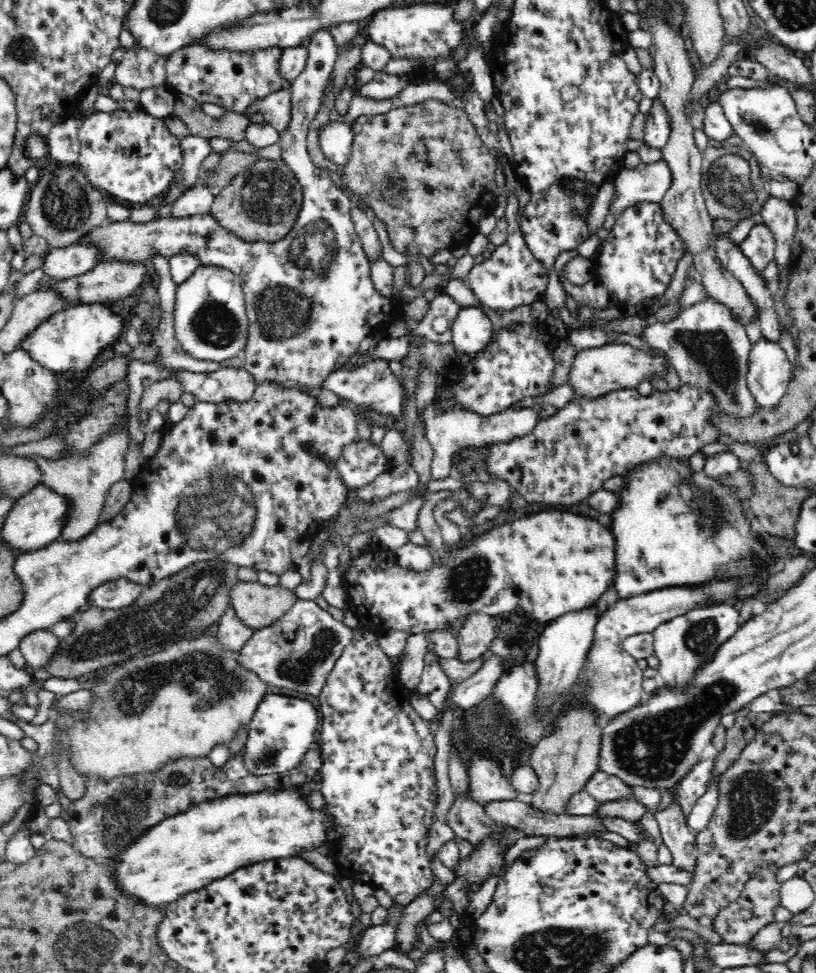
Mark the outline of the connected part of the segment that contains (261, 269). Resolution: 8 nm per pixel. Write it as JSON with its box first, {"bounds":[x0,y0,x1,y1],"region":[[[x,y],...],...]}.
{"bounds":[77,28,400,390],"region":[[[327,28],[316,30],[304,43],[306,62],[303,71],[292,82],[292,123],[290,128],[279,136],[282,147],[281,161],[289,168],[301,185],[302,206],[292,230],[278,242],[248,242],[222,228],[211,214],[188,216],[186,218],[153,219],[146,224],[132,221],[116,221],[100,225],[87,232],[77,240],[78,245],[98,251],[98,262],[126,262],[132,265],[146,266],[151,271],[154,258],[166,259],[177,255],[196,257],[202,265],[227,268],[236,273],[242,281],[245,294],[245,305],[249,326],[248,342],[241,355],[245,358],[244,367],[254,373],[256,382],[274,381],[286,387],[302,386],[319,390],[325,376],[338,368],[344,368],[355,358],[359,343],[366,337],[364,322],[372,316],[372,312],[382,312],[378,320],[394,322],[400,311],[400,303],[392,303],[380,296],[371,279],[371,264],[362,251],[351,213],[353,202],[338,188],[330,178],[330,173],[320,169],[310,161],[306,151],[306,135],[309,123],[314,120],[320,110],[320,100],[324,87],[329,86],[327,80],[332,74],[335,60],[340,52],[336,42]]]}

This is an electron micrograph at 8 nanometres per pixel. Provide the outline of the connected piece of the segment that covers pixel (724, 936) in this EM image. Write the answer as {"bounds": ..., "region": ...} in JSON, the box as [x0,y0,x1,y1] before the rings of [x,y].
{"bounds":[711,862,782,946],"region":[[[774,862],[758,865],[755,873],[745,882],[738,900],[718,914],[717,920],[711,925],[720,935],[722,943],[747,946],[758,931],[775,921],[774,908],[782,906],[781,884],[778,882],[780,867]]]}

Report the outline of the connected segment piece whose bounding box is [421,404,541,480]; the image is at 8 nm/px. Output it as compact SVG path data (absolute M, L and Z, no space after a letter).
M433 406L421 413L424 421L424 434L426 440L433 447L434 458L431 463L430 476L432 480L446 480L452 476L453 454L459 447L476 446L484 443L512 442L516 438L524 438L534 430L540 422L540 416L536 410L523 408L518 411L508 410L502 414L494 414L493 417L480 418L466 410L446 410L446 413L438 413Z

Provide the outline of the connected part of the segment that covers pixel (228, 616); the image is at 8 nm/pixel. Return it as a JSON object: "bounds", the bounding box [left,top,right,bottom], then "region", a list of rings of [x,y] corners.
{"bounds":[212,607,254,653],"region":[[[229,607],[226,608],[226,614],[220,617],[212,632],[216,637],[217,644],[223,650],[234,653],[239,652],[254,630],[246,628]]]}

